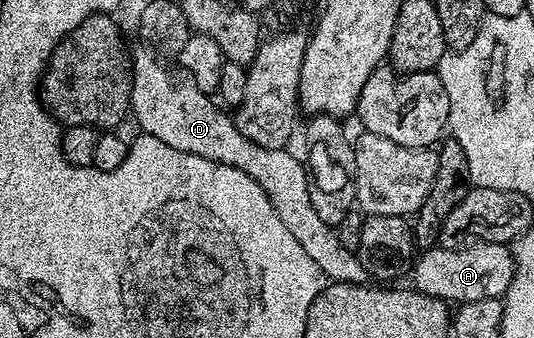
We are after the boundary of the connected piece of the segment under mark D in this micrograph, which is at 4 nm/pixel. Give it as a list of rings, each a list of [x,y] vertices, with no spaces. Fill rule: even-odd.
[[[143,49],[130,58],[130,114],[148,134],[147,137],[162,140],[170,148],[202,156],[222,166],[234,167],[250,176],[266,192],[282,224],[314,260],[323,277],[332,282],[363,285],[369,277],[360,259],[338,242],[335,229],[322,220],[310,201],[308,174],[303,161],[290,154],[289,149],[268,149],[254,144],[241,134],[235,119],[225,109],[219,105],[216,107],[208,99],[211,97],[205,91],[188,80],[176,82],[175,76],[160,66],[161,59],[151,49]]]

